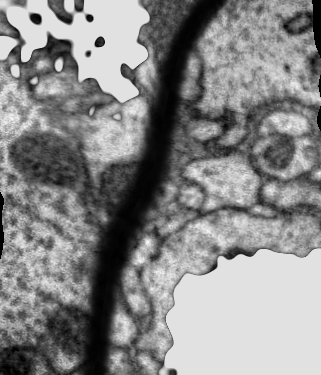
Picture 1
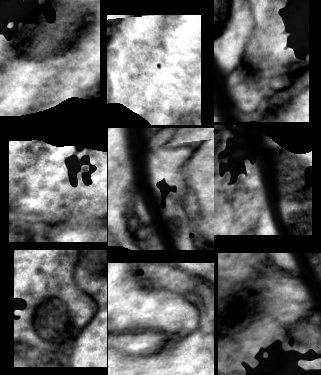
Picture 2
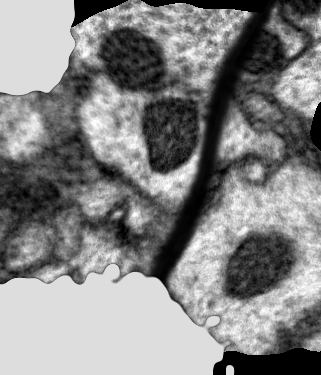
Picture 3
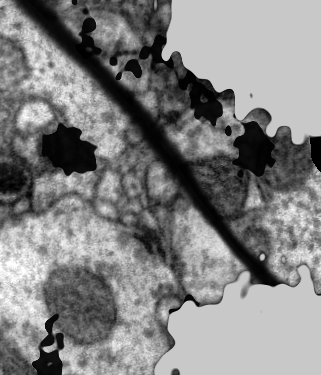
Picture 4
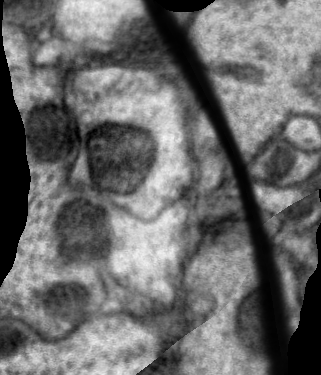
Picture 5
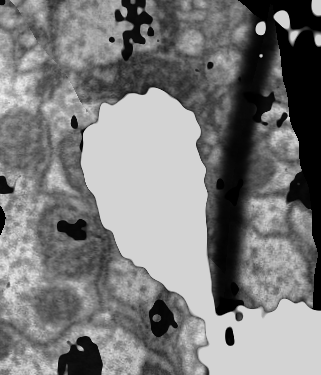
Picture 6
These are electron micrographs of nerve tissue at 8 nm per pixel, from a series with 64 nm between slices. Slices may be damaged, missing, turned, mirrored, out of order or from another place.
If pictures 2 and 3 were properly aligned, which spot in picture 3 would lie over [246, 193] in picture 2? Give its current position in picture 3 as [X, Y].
[53, 101]

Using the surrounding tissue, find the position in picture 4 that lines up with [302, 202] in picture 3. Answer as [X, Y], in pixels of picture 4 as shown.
[133, 349]

